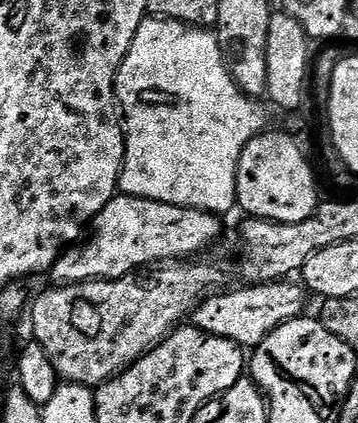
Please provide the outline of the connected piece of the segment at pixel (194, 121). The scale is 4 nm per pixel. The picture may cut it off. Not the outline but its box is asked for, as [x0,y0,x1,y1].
[115,17,266,216]

